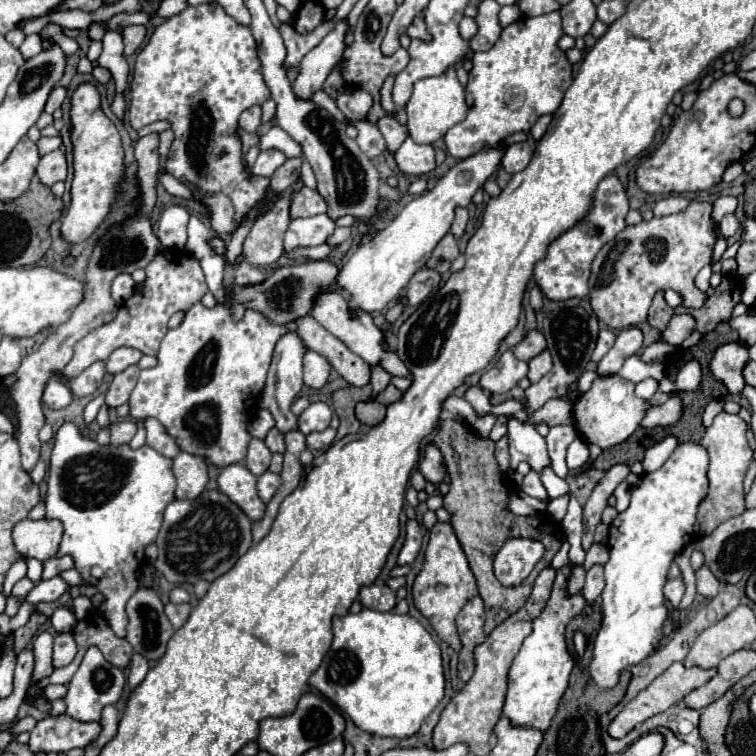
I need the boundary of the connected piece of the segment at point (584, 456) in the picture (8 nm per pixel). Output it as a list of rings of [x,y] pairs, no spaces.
[[[575,438],[567,450],[567,466],[571,470],[583,468],[589,460],[589,444],[583,438]]]

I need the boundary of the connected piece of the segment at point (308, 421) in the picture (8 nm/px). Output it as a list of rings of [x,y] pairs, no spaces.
[[[315,402],[311,404],[297,420],[297,428],[309,436],[311,432],[321,432],[325,428],[329,428],[331,424],[331,408],[325,402]]]

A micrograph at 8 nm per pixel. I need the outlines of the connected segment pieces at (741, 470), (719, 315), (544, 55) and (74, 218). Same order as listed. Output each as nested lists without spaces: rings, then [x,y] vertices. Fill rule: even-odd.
[[[721,412],[713,424],[707,428],[701,444],[709,452],[709,494],[701,502],[697,512],[697,524],[699,534],[713,532],[721,522],[735,518],[745,512],[745,498],[743,498],[743,478],[747,474],[747,468],[753,458],[753,450],[747,442],[747,424],[737,414]]]
[[[723,276],[723,282],[715,288],[715,292],[705,300],[705,304],[697,310],[679,306],[675,308],[675,314],[691,314],[697,322],[697,330],[701,334],[711,332],[721,320],[729,320],[733,306],[741,302],[741,280],[737,276]]]
[[[549,12],[541,16],[523,16],[517,22],[503,28],[501,38],[491,50],[473,54],[473,68],[469,72],[469,82],[465,88],[465,98],[467,98],[467,108],[469,108],[467,118],[455,124],[453,128],[449,128],[445,134],[447,152],[453,158],[463,160],[475,154],[477,150],[481,150],[483,146],[499,144],[513,132],[519,132],[519,130],[529,132],[539,116],[553,114],[559,108],[563,92],[571,86],[571,80],[573,80],[573,66],[567,60],[565,52],[557,46],[561,36],[563,36],[563,30],[561,30],[559,12]]]
[[[81,84],[73,92],[71,122],[75,176],[71,184],[71,206],[63,218],[61,232],[69,244],[77,244],[93,234],[93,230],[103,222],[115,200],[115,188],[123,174],[123,150],[115,124],[99,108],[99,94],[93,84]]]

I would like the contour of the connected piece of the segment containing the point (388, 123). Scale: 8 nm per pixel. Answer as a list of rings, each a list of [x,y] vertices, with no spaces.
[[[391,116],[381,118],[377,126],[379,126],[379,130],[381,130],[381,134],[383,134],[385,142],[387,142],[387,150],[391,154],[395,154],[399,150],[399,146],[403,144],[403,140],[409,136],[409,130]]]

